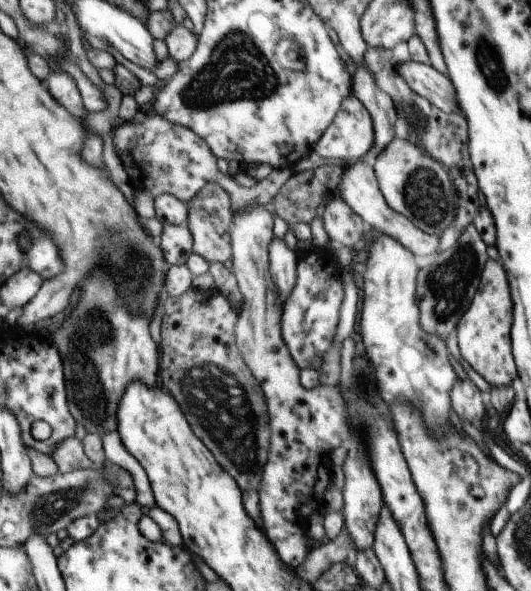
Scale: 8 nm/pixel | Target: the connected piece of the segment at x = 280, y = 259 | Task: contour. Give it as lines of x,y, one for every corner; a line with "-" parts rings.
273,237
267,247
269,272
276,284
279,300
283,303
295,282
296,261
299,253
290,250
283,240

